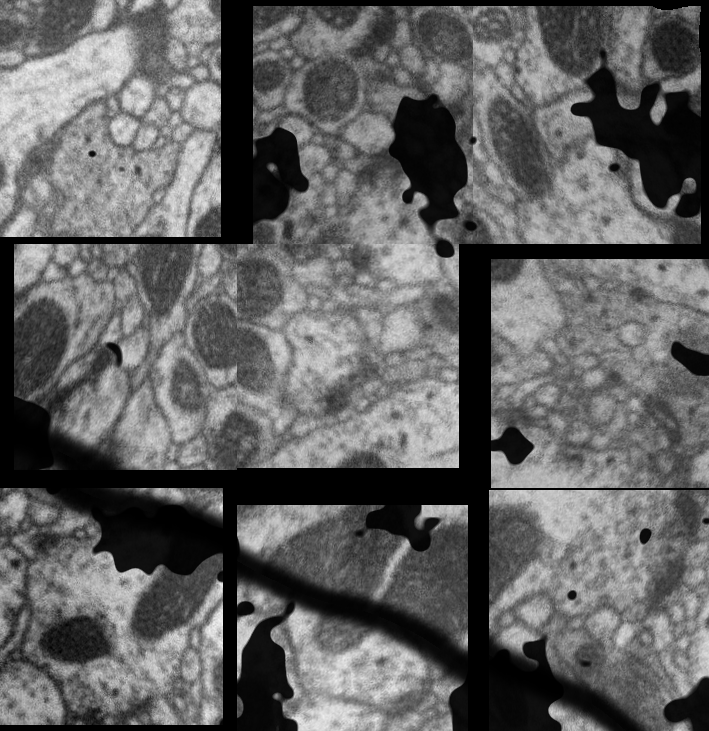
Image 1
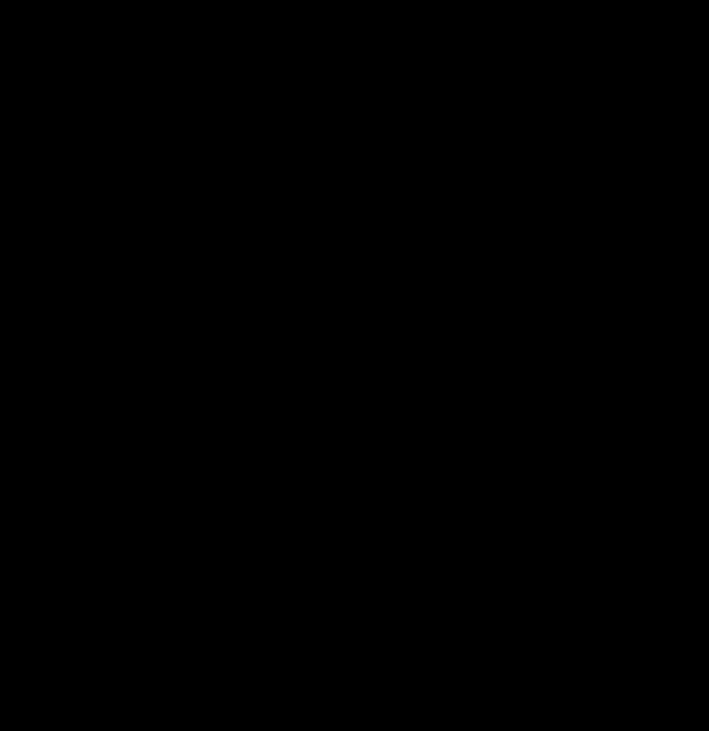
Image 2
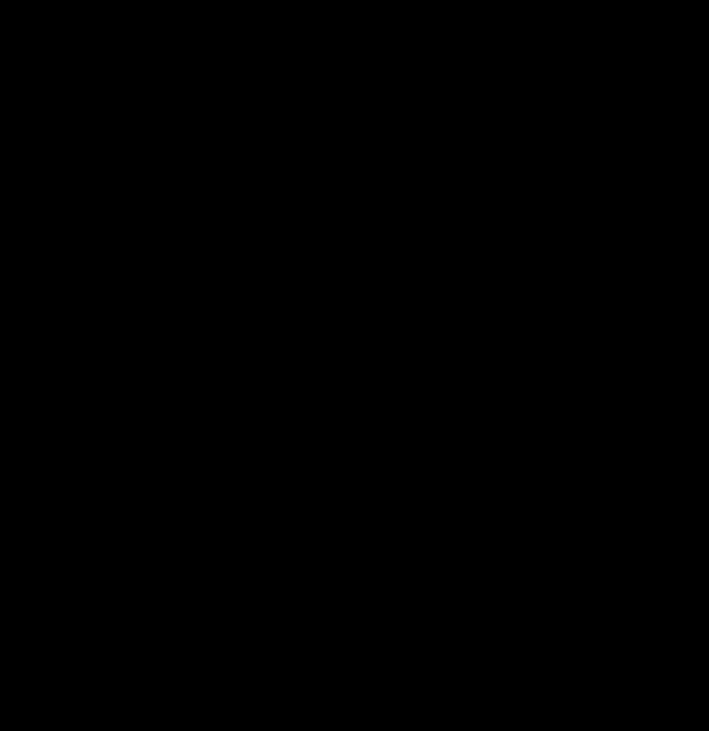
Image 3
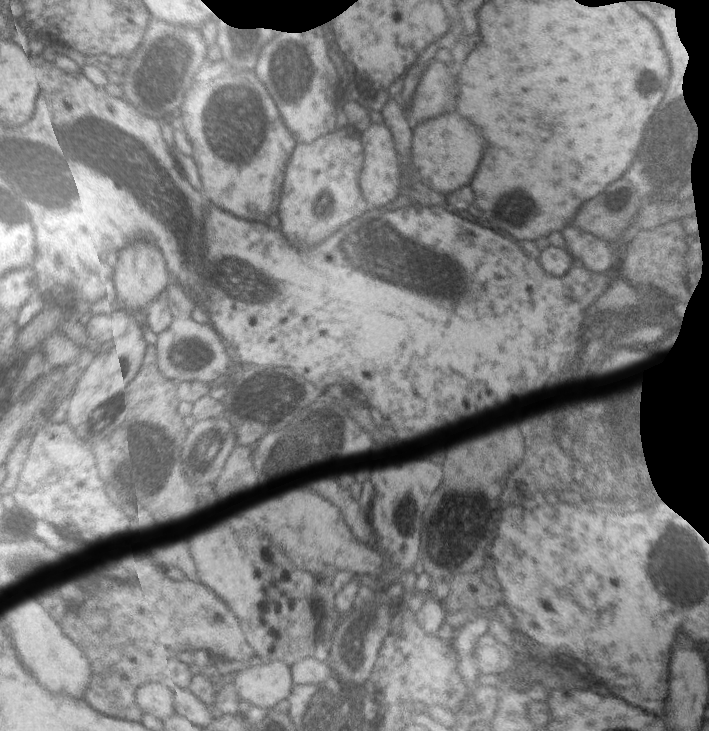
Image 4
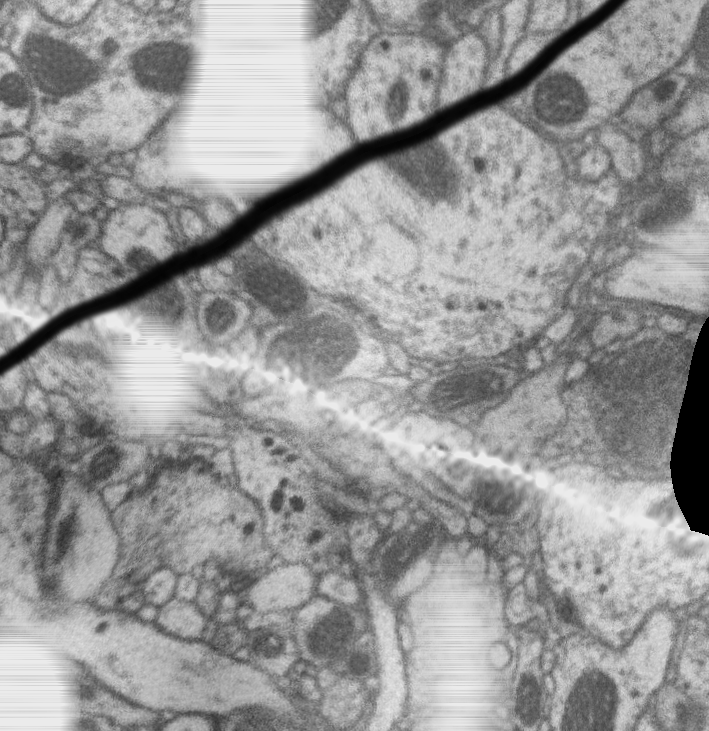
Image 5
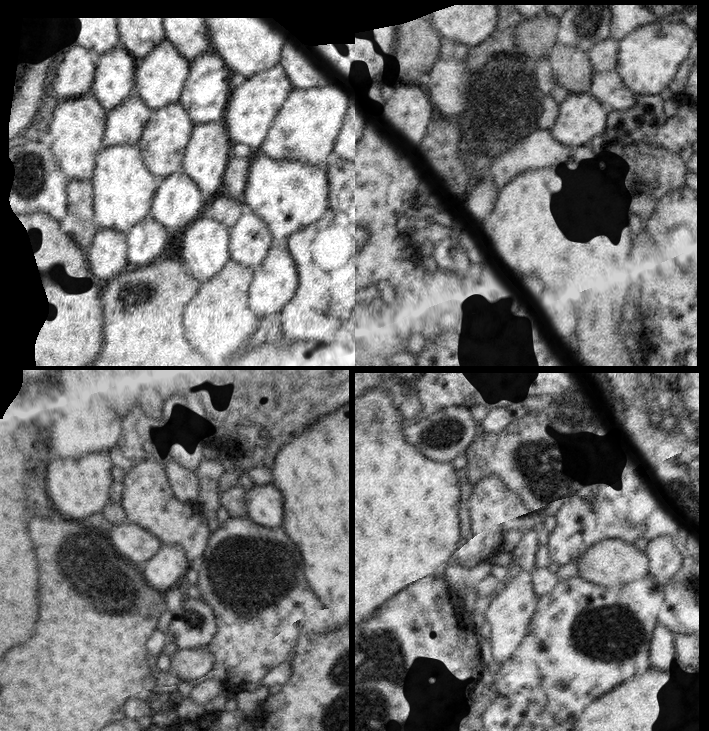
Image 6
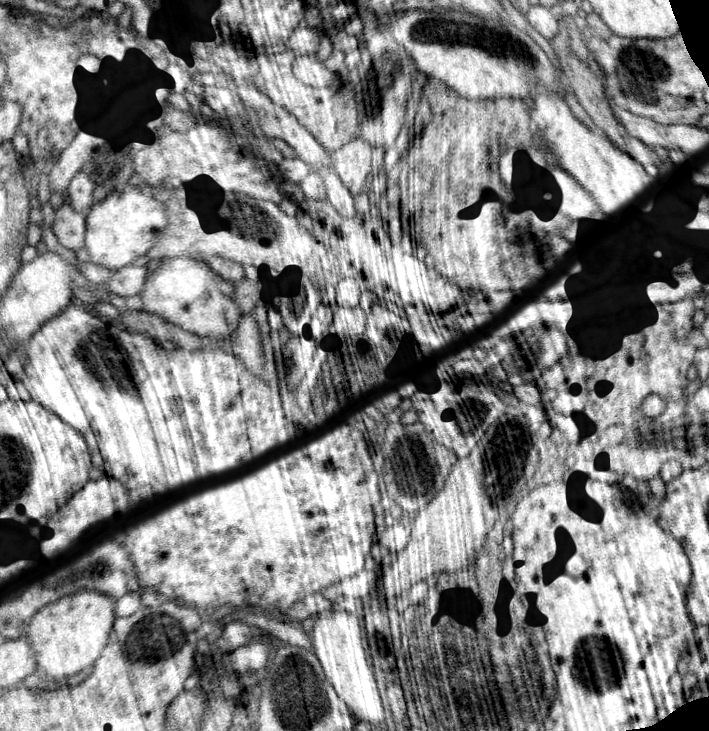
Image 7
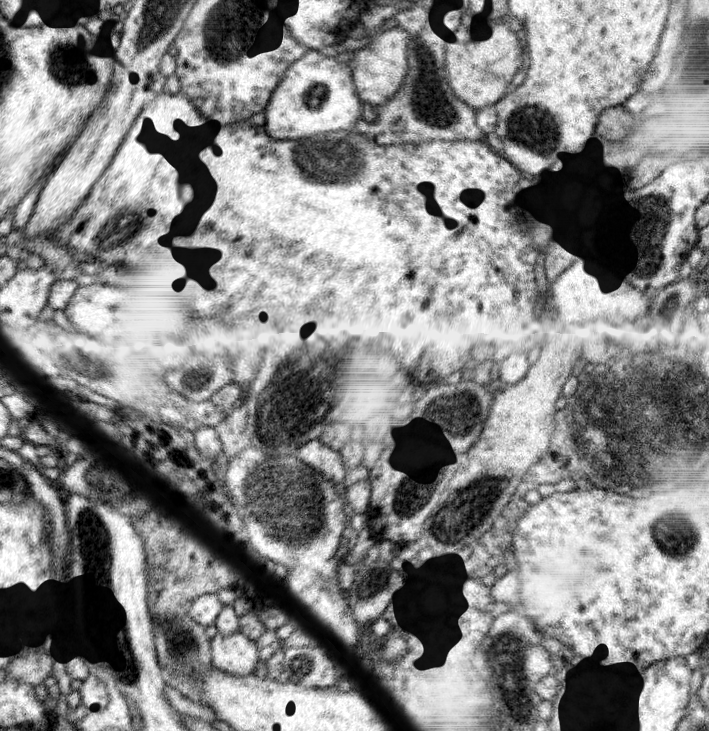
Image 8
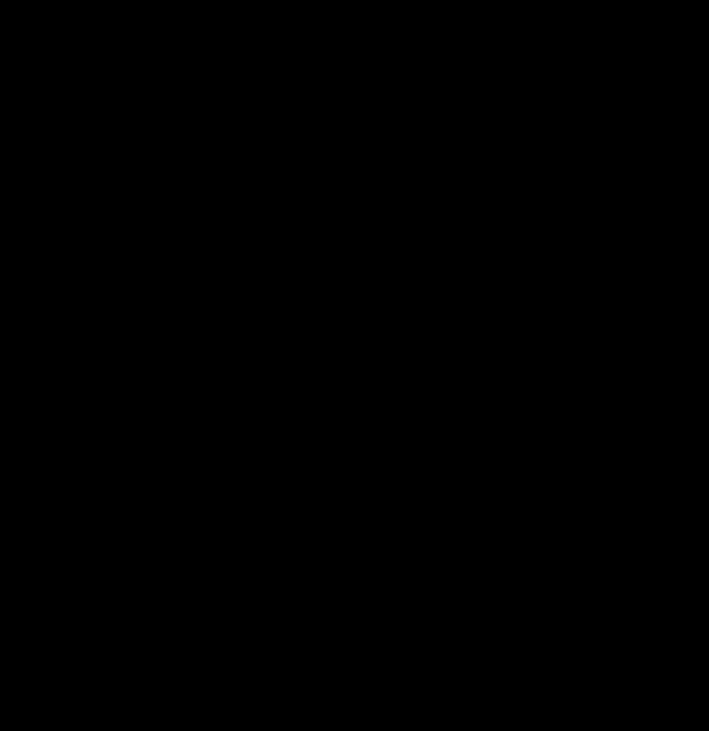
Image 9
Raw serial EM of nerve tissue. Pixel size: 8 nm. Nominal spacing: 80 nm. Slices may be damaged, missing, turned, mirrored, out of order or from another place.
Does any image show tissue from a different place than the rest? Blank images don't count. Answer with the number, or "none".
6

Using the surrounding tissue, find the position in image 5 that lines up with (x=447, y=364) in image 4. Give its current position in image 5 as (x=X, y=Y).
(x=462, y=292)

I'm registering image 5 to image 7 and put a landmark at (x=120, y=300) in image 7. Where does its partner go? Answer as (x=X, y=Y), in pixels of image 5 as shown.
(x=202, y=216)

